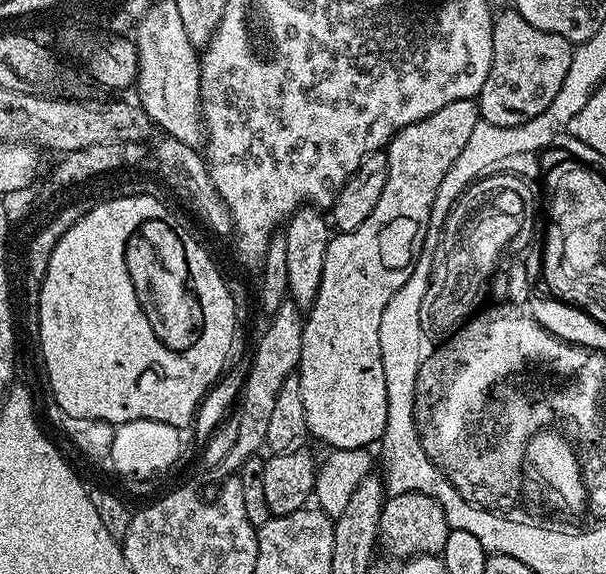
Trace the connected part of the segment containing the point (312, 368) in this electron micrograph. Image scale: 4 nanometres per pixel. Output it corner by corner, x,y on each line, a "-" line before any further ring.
458,100
449,106
441,106
441,110
437,110
437,114
429,114
429,118
421,118
421,122
413,122
401,129
385,149
387,154
385,190
381,190
381,199
377,201
377,206
373,206
373,214
369,214
369,218
365,218
365,222
361,222
361,226
357,226
357,230
332,235
329,246
325,250
325,270
321,270
321,286
317,290
317,298
305,312
303,345
301,346
297,375
300,380
301,397
305,404
305,417
310,435
314,438
316,436
321,443
328,444
328,449
367,448
371,446
374,440
375,443
382,441
387,418
385,371
382,366
380,343
381,316
388,306
389,300
397,294
397,290
401,289
401,286
405,285
406,279
409,278
410,268
418,258
422,249
422,242
425,240
425,232
429,227
430,211
433,210
437,190
440,189
441,182
445,182
445,174
449,170
449,166
453,166
457,154
461,154
461,150
465,150
465,142
469,142
469,134
473,134
473,126
477,126
480,119
478,103
470,100

